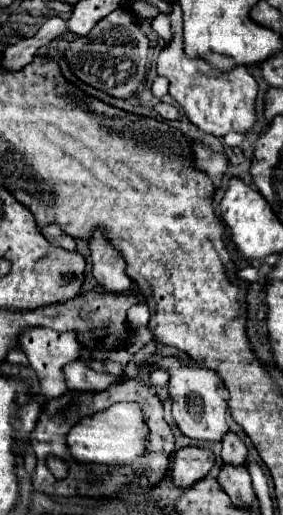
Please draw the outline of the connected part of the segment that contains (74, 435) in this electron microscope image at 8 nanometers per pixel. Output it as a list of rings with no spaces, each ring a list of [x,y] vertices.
[[[117,403],[113,407],[109,407],[105,413],[97,413],[93,417],[85,417],[81,419],[67,435],[67,445],[69,445],[69,451],[71,455],[77,459],[77,461],[83,461],[83,463],[91,463],[91,461],[97,461],[97,463],[113,463],[113,461],[133,461],[137,459],[139,455],[143,455],[143,441],[147,437],[147,429],[145,429],[145,423],[141,421],[141,409],[135,409],[133,403]]]

